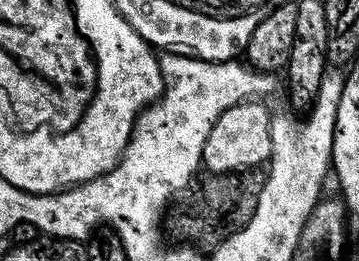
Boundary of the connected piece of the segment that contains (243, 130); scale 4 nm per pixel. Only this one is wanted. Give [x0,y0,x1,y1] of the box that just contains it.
[202,100,273,176]

